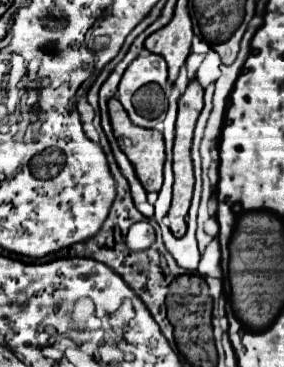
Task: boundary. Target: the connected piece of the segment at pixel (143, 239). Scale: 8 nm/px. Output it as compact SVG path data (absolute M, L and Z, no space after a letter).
M138 221L130 227L128 235L125 236L126 246L134 251L144 251L148 247L152 247L152 243L156 241L154 229L148 221Z

